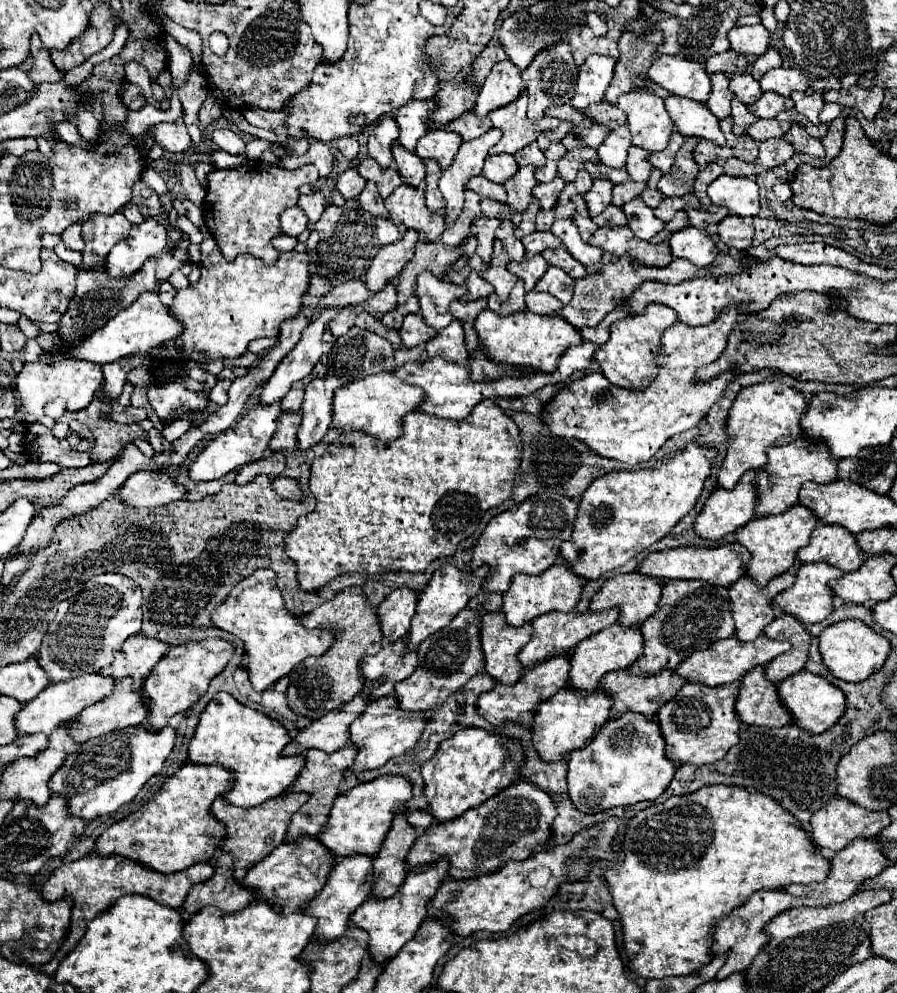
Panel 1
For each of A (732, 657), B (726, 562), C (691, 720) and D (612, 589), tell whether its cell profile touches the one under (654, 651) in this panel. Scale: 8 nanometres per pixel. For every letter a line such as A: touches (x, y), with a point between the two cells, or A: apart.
A: touches (703, 649)
B: touches (698, 579)
C: apart
D: touches (658, 604)

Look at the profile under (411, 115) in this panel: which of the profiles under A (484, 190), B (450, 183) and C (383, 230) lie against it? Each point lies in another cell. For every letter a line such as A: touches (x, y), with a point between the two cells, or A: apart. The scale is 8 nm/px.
A: apart
B: apart
C: apart

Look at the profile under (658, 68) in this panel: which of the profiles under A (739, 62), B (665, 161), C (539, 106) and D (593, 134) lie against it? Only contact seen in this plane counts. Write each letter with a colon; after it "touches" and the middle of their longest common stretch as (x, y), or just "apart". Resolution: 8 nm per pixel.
A: touches (706, 70)
B: apart
C: apart
D: apart

